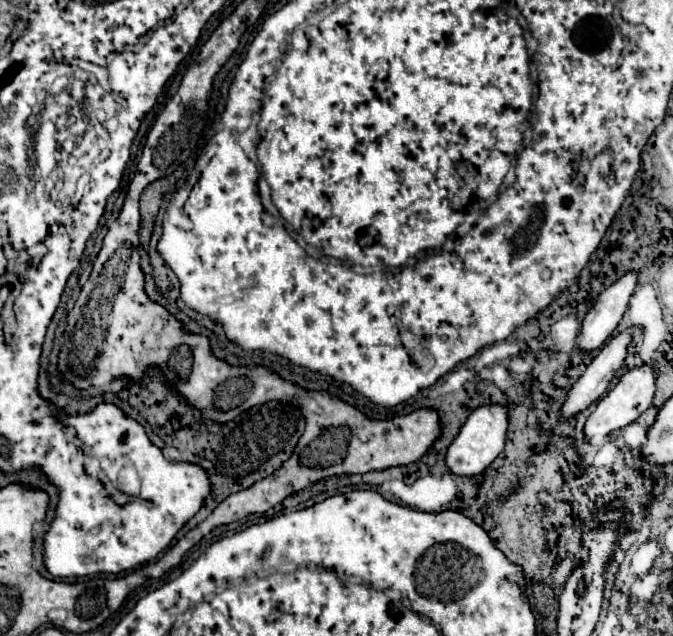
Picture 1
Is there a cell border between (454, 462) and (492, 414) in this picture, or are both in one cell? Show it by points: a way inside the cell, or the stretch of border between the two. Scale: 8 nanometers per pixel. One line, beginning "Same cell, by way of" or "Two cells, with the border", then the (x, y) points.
Same cell, by way of (466, 439)

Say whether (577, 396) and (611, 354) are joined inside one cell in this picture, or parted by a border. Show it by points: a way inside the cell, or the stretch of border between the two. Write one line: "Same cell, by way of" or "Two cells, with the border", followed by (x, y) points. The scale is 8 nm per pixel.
Same cell, by way of (598, 376)

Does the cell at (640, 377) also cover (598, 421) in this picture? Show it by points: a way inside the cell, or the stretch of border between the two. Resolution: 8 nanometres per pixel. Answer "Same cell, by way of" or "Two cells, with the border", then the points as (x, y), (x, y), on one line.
Same cell, by way of (622, 402)

